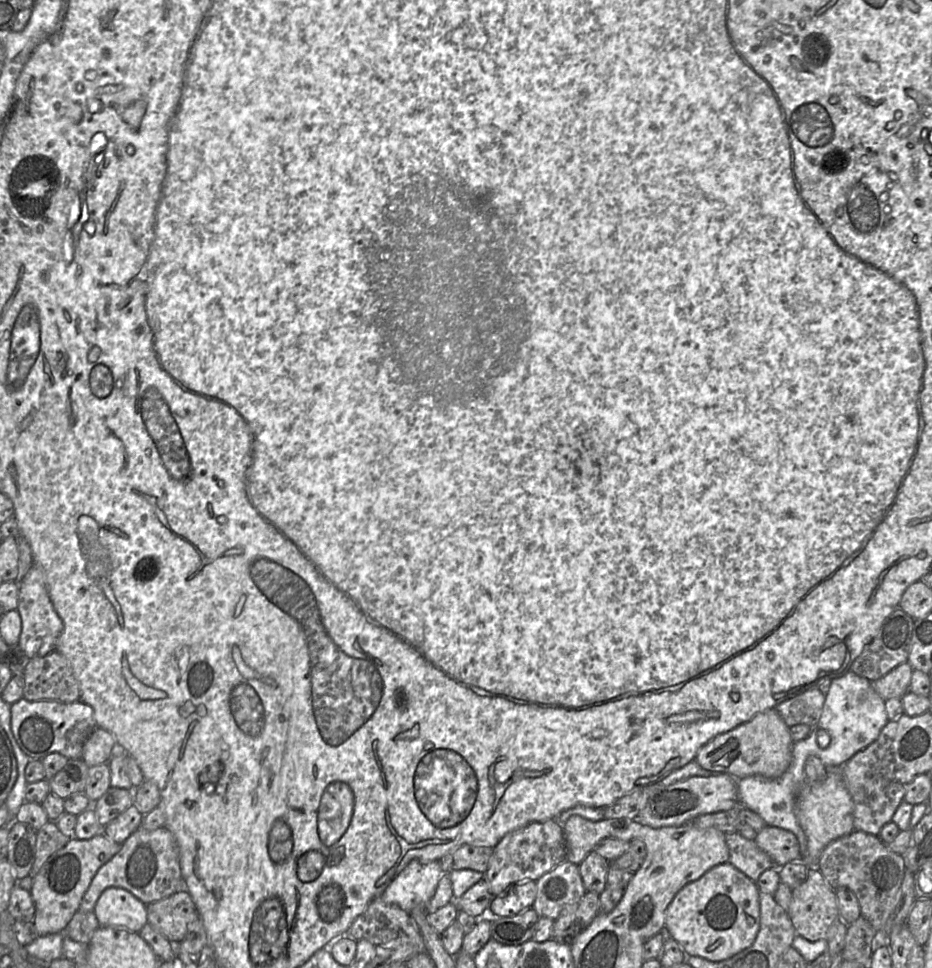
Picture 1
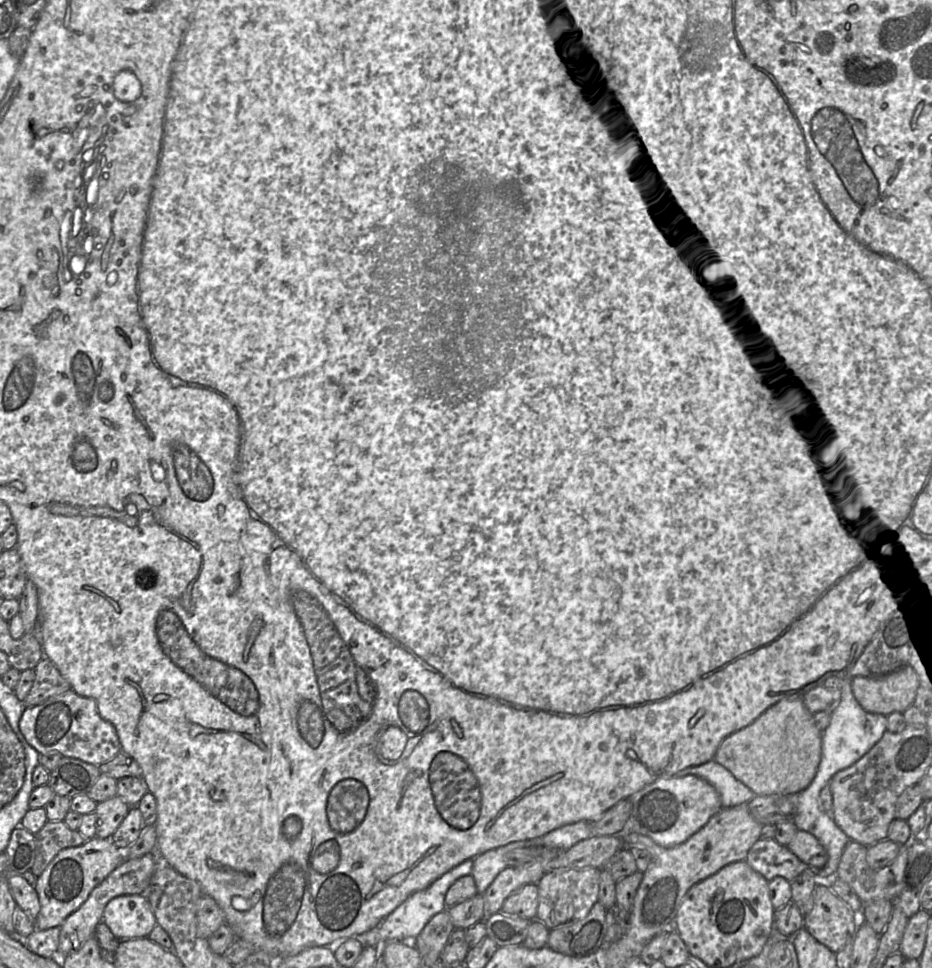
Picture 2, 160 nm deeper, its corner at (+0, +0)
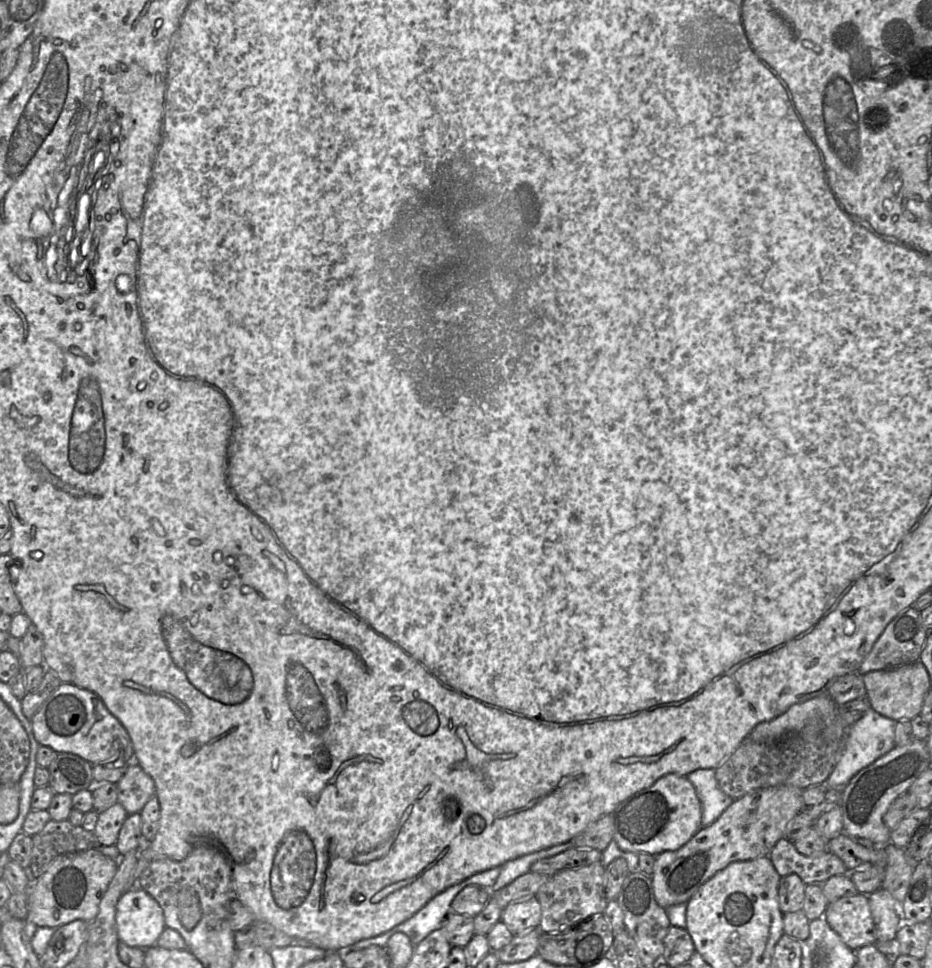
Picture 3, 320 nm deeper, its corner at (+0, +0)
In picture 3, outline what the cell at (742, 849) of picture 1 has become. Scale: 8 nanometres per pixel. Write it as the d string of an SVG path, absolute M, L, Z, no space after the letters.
M781 838L769 853L773 866L781 876L797 874L806 884L823 884L834 875L849 874L844 862L830 852L806 856L797 851L793 841Z

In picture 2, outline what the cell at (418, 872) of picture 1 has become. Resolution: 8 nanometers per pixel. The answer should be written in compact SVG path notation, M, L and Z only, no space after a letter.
M466 860L443 874L426 889L411 894L402 904L391 912L377 927L355 936L364 947L382 946L391 940L399 940L406 945L415 946L415 940L422 932L425 925L437 913L446 909L445 895L450 886L460 877L471 875L473 861Z

